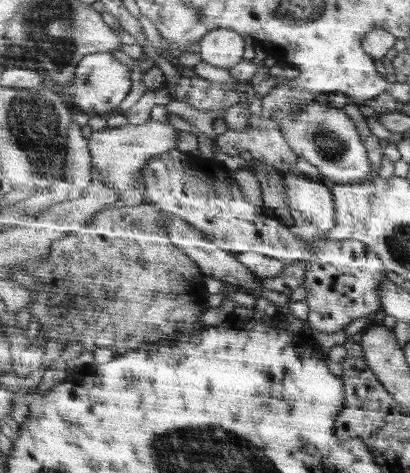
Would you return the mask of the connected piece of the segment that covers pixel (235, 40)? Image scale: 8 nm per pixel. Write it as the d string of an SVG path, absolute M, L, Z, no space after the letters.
M231 28L212 31L200 41L204 61L227 70L245 60L245 47L245 36Z

